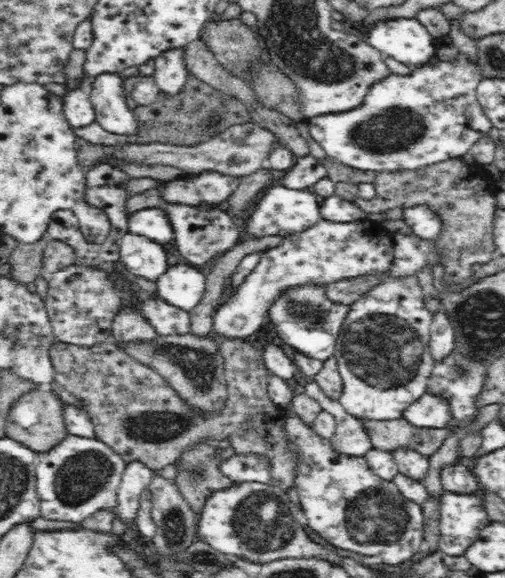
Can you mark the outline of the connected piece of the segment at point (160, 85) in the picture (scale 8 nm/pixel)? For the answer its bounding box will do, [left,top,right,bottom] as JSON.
[151,50,189,95]

